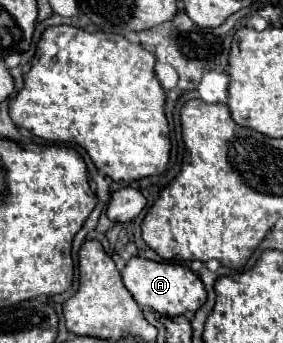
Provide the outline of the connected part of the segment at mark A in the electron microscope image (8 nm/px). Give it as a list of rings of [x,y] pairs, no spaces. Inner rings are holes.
[[[131,258],[121,270],[125,288],[133,294],[139,306],[149,306],[163,316],[195,314],[205,302],[207,292],[201,278],[187,266],[177,262],[153,262],[147,258]]]

